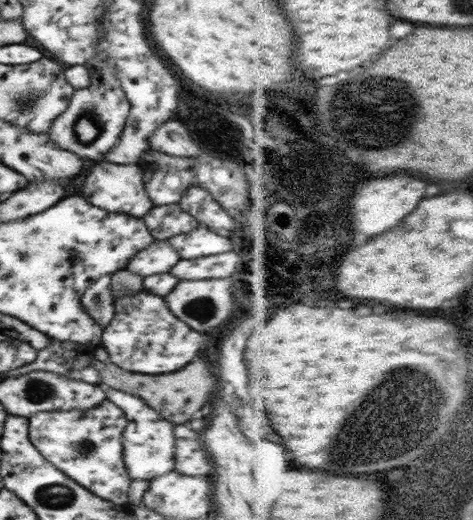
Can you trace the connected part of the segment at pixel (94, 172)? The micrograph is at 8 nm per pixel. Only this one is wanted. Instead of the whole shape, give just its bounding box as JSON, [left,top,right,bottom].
[81,163,151,217]

